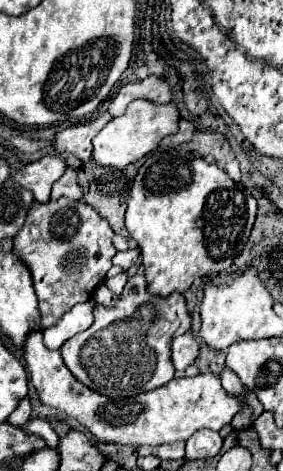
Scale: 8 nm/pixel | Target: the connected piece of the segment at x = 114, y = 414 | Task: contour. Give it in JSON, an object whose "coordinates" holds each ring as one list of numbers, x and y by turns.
{"coordinates":[[32,329,32,333,28,333,28,341,24,343,24,359,40,401,72,419,78,419,98,437,98,441,104,443,158,447,174,441,188,441,188,437,192,437,198,429,220,431,232,421,236,413,242,411,242,401,226,393,220,377,214,373,174,377,168,385,130,399,110,399,106,395,100,395,82,385,68,371,60,357,60,351,48,351,42,341,42,329]]}

